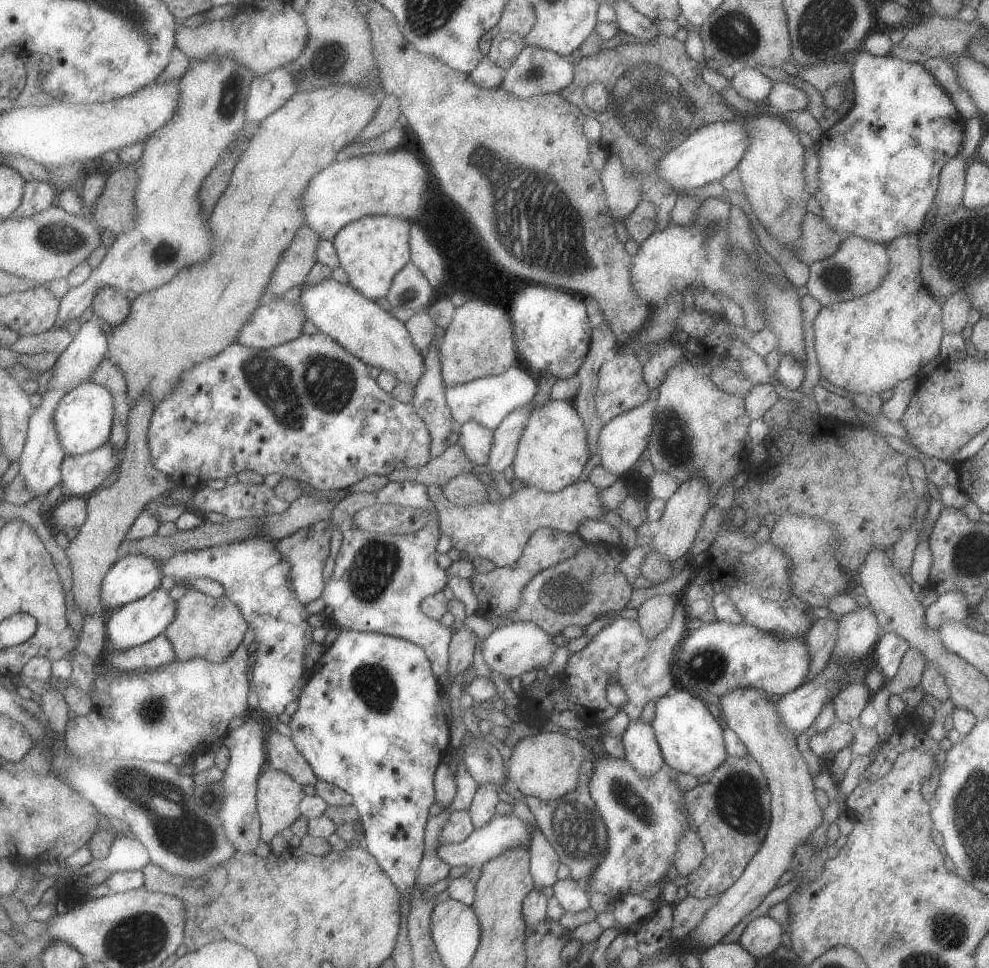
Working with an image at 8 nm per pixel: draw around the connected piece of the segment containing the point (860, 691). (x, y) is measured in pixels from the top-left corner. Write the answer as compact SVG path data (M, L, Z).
M864 682L844 687L833 700L836 718L843 723L856 723L873 694L874 689L866 686Z

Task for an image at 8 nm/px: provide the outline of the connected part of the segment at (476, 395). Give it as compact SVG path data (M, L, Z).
M521 365L509 368L504 374L482 377L466 384L452 386L447 384L447 397L453 408L455 420L460 424L478 421L496 431L508 415L532 403L538 396L538 390L540 390L539 376L527 366Z

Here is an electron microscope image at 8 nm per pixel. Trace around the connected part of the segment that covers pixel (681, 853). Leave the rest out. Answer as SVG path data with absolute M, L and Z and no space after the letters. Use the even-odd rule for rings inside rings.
M694 828L684 831L680 837L676 858L673 862L680 876L687 877L703 863L705 858L706 851L700 835Z

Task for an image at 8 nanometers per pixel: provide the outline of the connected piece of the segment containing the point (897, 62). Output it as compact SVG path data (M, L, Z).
M861 51L853 66L851 74L855 82L855 96L852 100L851 109L841 118L836 121L831 129L822 133L820 142L820 151L817 150L819 158L819 188L818 192L810 192L808 195L815 196L816 200L822 206L822 218L842 236L856 235L861 236L863 239L871 240L877 243L892 242L899 236L916 233L920 230L920 226L924 224L926 214L932 209L933 200L937 193L939 185L939 176L944 165L953 157L959 154L964 140L965 133L965 118L958 112L955 104L952 102L950 95L942 88L938 79L931 74L927 68L920 63L913 63L894 57L877 57L866 51Z

